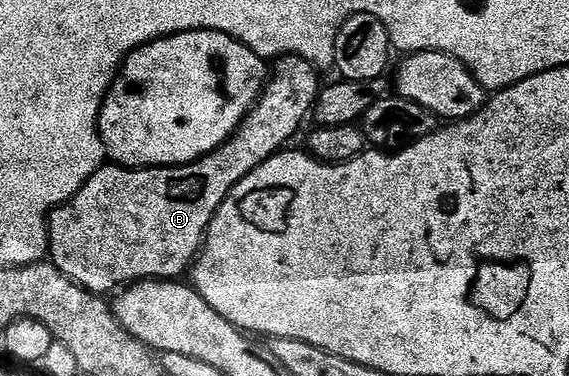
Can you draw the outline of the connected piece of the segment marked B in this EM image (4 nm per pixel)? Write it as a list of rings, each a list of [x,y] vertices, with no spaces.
[[[287,55],[273,66],[272,76],[267,80],[266,88],[262,91],[257,105],[251,109],[249,116],[242,122],[242,127],[237,129],[219,149],[213,149],[208,156],[200,158],[198,161],[190,161],[186,165],[167,165],[165,167],[147,167],[144,169],[131,169],[124,165],[115,165],[113,163],[103,164],[101,169],[97,169],[93,175],[82,184],[82,190],[75,197],[70,198],[64,205],[58,206],[48,217],[48,257],[58,270],[65,275],[69,281],[74,281],[82,288],[95,295],[106,295],[109,289],[117,290],[119,287],[129,286],[131,283],[139,281],[148,281],[151,279],[178,279],[183,275],[182,272],[189,270],[193,266],[200,250],[206,240],[207,232],[212,223],[212,219],[218,214],[218,208],[228,199],[228,195],[260,163],[264,163],[269,157],[274,156],[283,147],[289,146],[290,141],[298,133],[298,128],[302,125],[302,120],[311,116],[312,110],[318,104],[318,94],[320,84],[318,85],[319,70],[315,69],[310,62],[305,61],[303,57]]]

